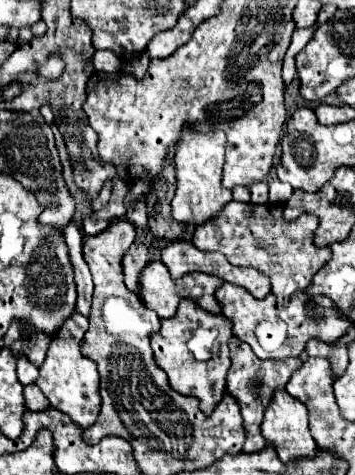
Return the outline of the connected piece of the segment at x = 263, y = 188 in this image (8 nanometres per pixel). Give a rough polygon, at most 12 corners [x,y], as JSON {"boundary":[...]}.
{"boundary":[[265,181],[251,185],[251,201],[267,203],[269,187]]}

